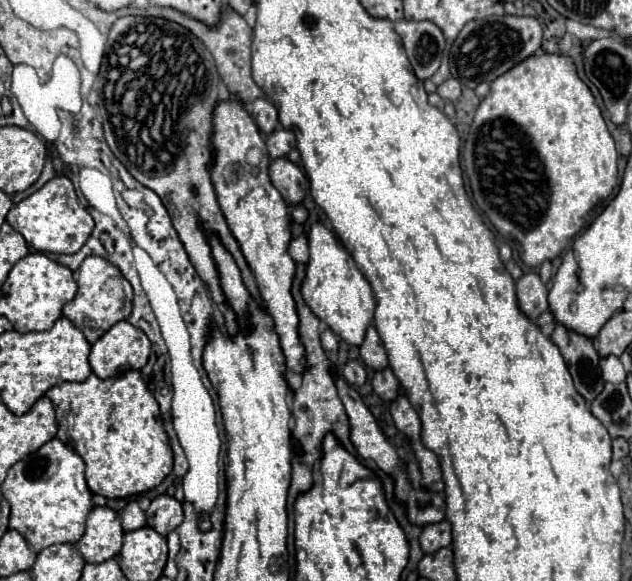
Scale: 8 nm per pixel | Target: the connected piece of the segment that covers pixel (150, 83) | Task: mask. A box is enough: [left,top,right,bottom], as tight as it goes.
[96,17,264,337]

